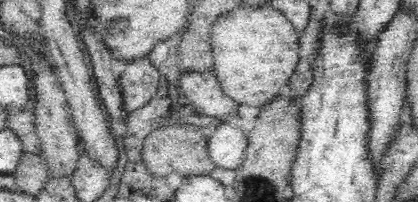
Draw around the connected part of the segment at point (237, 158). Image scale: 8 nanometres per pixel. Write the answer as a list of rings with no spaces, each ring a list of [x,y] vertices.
[[[222,122],[209,136],[208,152],[216,167],[236,170],[244,160],[248,148],[247,132],[235,122]]]

